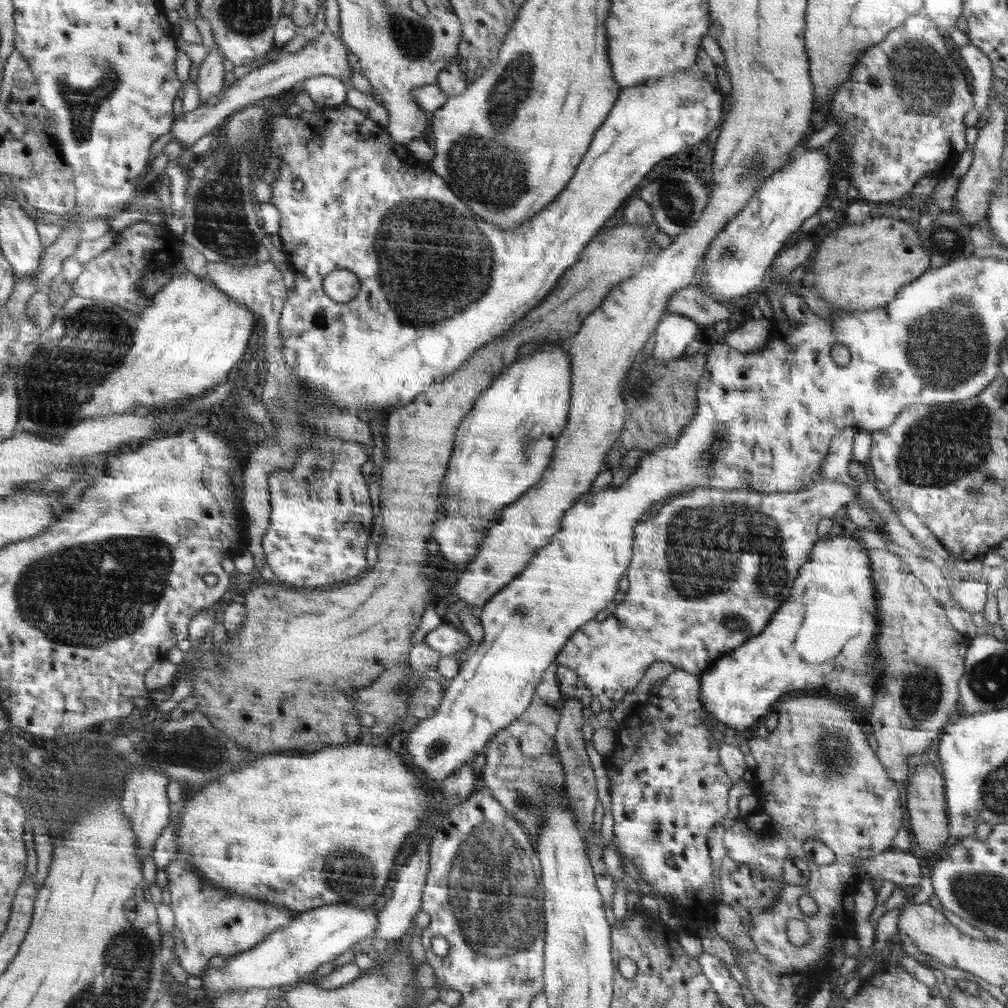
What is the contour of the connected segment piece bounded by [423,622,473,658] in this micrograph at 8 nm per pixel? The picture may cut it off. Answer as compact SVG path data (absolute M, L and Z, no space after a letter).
M447 622L441 624L439 628L435 628L433 632L429 632L423 644L437 650L443 658L455 656L463 648L473 648L473 640L469 638L467 630L461 632L459 628L455 628L453 624L447 624Z

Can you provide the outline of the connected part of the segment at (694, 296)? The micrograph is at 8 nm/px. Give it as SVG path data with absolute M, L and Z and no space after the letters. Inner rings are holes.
M689 284L687 288L681 288L679 292L675 292L675 294L669 298L665 316L667 316L667 314L681 314L681 316L685 316L685 318L691 318L697 326L715 326L717 322L723 322L723 320L727 320L727 324L729 324L729 318L731 318L731 314L729 314L719 302L709 300L709 298L707 298L697 286L693 286L693 284Z

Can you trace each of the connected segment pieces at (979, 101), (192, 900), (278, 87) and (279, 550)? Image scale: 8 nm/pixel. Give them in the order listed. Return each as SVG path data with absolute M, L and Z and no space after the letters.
M963 46L959 50L961 58L965 60L967 68L973 74L973 88L975 88L975 110L985 112L987 96L989 96L989 86L991 86L991 60L987 58L985 52L981 52L975 46Z
M175 854L173 862L169 862L167 870L167 886L171 892L171 908L175 912L175 954L179 958L179 966L191 978L199 978L205 984L205 976L209 972L209 960L213 958L237 958L241 954L253 952L259 944L263 944L269 936L293 924L299 914L293 914L287 908L279 908L267 902L259 902L255 896L237 894L225 890L203 878L199 870L185 858L185 854Z
M329 30L317 40L317 42L307 42L299 52L293 54L279 54L277 60L267 62L265 66L245 74L243 78L235 80L231 86L227 86L225 98L221 102L217 102L215 106L203 106L191 114L183 114L179 120L175 120L173 130L169 132L173 140L179 140L183 146L193 146L199 138L203 138L205 134L215 134L217 128L223 126L223 122L227 118L231 118L233 114L241 112L243 108L251 106L253 102L261 100L261 98L271 98L271 96L279 96L281 92L291 90L297 82L307 82L309 78L317 78L317 76L333 76L339 80L351 80L351 76L357 72L347 56L349 56L349 48L345 44L345 40L335 38Z
M313 434L307 450L297 450L299 460L293 472L277 468L269 476L271 490L271 526L265 534L263 546L267 552L267 566L273 568L279 582L291 584L293 590L319 590L331 586L343 586L363 578L367 568L367 546L373 536L373 506L369 496L367 478L363 466L371 460L367 450L357 442L343 438L329 438L327 434Z

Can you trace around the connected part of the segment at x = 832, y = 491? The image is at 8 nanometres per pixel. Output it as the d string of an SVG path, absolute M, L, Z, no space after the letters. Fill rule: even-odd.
M817 480L809 486L805 486L803 490L797 492L751 492L751 490L705 490L705 488L695 488L689 494L683 494L679 498L675 498L673 502L665 504L657 516L653 516L647 522L641 522L639 526L635 526L633 530L633 558L631 564L625 572L625 578L629 582L629 590L623 592L625 598L621 604L617 604L617 608L601 622L587 622L583 624L569 640L569 644L565 648L561 648L557 662L561 666L569 666L571 670L577 672L577 676L583 680L583 684L589 688L589 692L593 694L593 698L597 698L597 702L601 704L603 712L615 712L615 708L619 708L619 704L623 704L623 700L627 700L627 696L635 696L635 688L639 688L639 684L643 684L643 680L647 680L647 668L651 668L651 664L659 664L659 662L669 662L675 670L685 670L693 676L703 674L707 668L711 668L711 664L715 660L719 660L721 656L727 656L731 650L747 644L753 636L759 636L759 632L763 632L763 628L767 628L771 616L775 614L775 610L787 600L787 596L791 594L795 576L799 572L799 568L803 564L809 562L809 554L813 552L811 548L813 542L817 540L815 536L815 524L821 518L833 518L833 514L841 508L845 508L847 504L855 504L859 502L857 496L853 496L847 488L843 490L843 486L839 486L837 482L825 482L825 480Z

